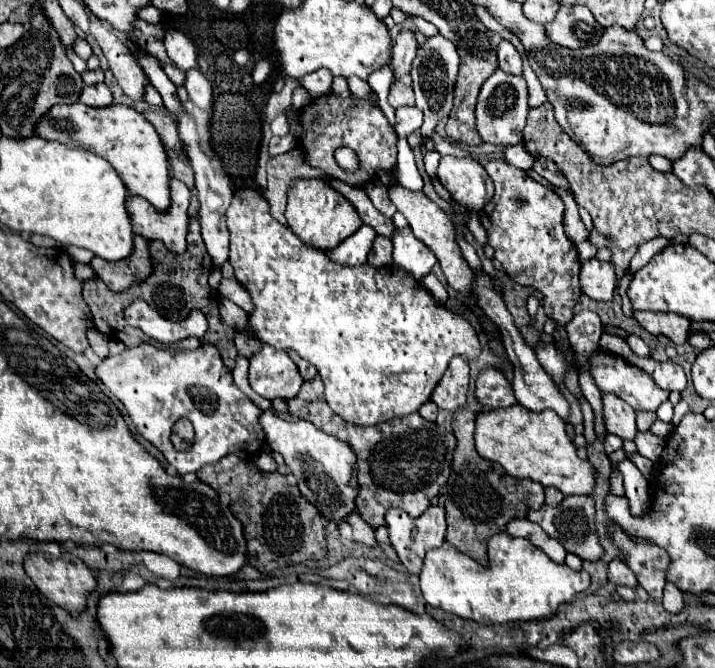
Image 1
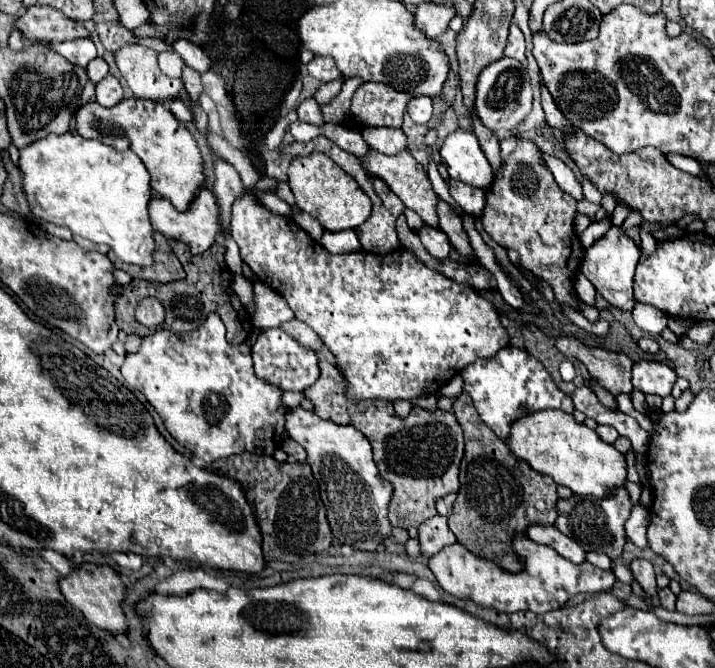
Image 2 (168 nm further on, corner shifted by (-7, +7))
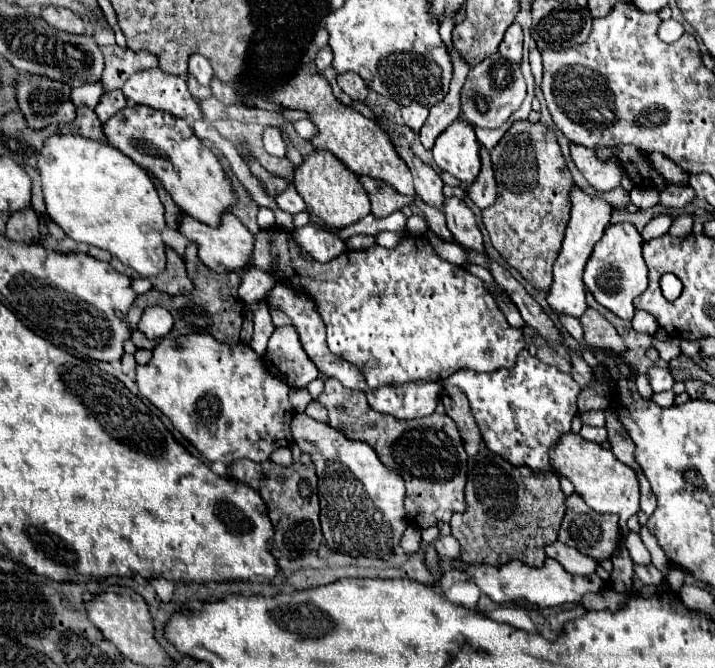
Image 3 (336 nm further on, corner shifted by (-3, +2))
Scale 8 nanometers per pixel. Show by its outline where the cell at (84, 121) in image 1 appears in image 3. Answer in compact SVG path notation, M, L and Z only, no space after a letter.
M137 105L125 107L113 115L105 123L103 131L115 149L123 151L143 169L153 171L163 181L173 201L193 219L207 225L219 225L219 217L237 203L233 181L219 157L205 147L201 139L197 139L187 121L151 107Z

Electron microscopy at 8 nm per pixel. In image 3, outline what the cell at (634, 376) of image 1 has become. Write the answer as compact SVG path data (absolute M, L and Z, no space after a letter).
M657 365L649 367L647 375L649 375L649 379L651 379L651 387L653 387L655 393L657 393L657 391L669 391L669 389L673 387L673 383L675 383L673 377L671 377L671 373L669 373L667 369L657 367Z

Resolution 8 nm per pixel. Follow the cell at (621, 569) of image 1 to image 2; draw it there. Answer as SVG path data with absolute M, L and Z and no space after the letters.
M635 558L629 568L633 572L633 578L645 588L645 592L655 596L657 594L657 584L655 584L655 572L653 572L651 562L647 562L643 558Z

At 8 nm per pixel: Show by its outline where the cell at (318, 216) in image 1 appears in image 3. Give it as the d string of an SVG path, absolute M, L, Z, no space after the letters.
M313 151L305 157L305 163L295 169L295 189L305 199L307 211L321 217L327 225L347 227L369 215L369 195L359 183L359 177L341 165L333 153Z

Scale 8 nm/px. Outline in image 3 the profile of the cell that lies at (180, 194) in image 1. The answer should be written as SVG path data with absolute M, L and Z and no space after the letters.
M225 213L219 227L209 227L205 223L195 221L189 215L183 215L181 225L179 225L179 233L199 245L201 261L217 273L225 273L225 271L243 273L245 267L251 267L251 253L255 247L255 237L233 213Z

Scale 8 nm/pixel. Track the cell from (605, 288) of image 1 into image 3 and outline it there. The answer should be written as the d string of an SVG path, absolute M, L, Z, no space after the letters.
M623 221L623 223L609 225L603 237L597 241L583 273L583 281L587 289L593 293L593 297L597 299L597 303L601 303L609 311L613 311L617 317L627 321L631 321L635 313L633 299L639 293L643 293L649 285L649 279L647 279L649 273L647 273L641 247L643 247L643 237L633 223Z

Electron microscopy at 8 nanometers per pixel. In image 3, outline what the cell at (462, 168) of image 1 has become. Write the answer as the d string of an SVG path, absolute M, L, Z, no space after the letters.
M455 119L437 137L433 147L433 159L443 171L461 179L463 185L471 185L481 169L479 143L473 125Z

